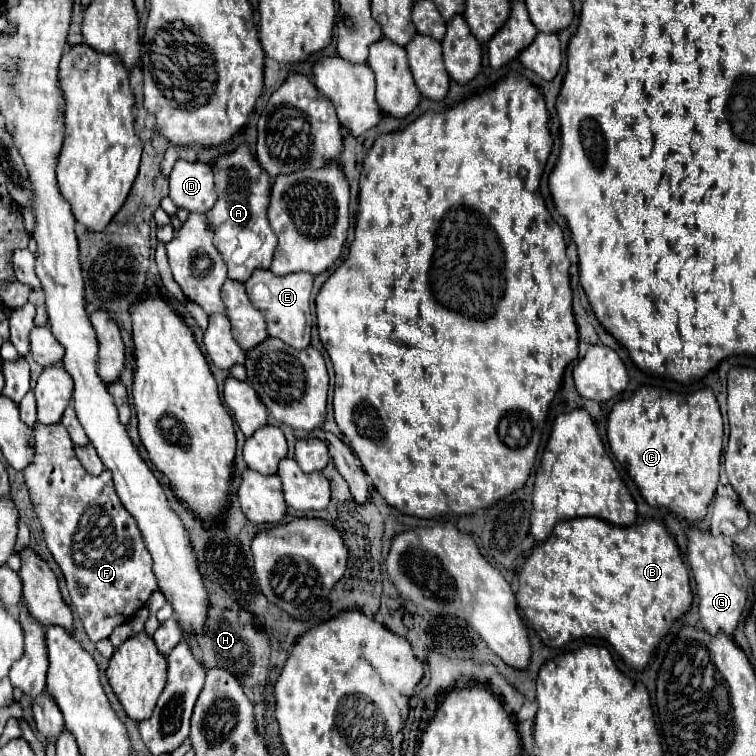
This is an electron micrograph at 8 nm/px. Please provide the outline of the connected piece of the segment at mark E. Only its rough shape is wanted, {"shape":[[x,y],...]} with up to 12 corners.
{"shape":[[254,270],[244,282],[268,334],[310,344],[312,274]]}

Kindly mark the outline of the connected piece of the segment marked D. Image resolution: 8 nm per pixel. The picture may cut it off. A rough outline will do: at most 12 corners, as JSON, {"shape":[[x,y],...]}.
{"shape":[[176,160],[168,196],[206,212],[216,202],[208,164]]}

